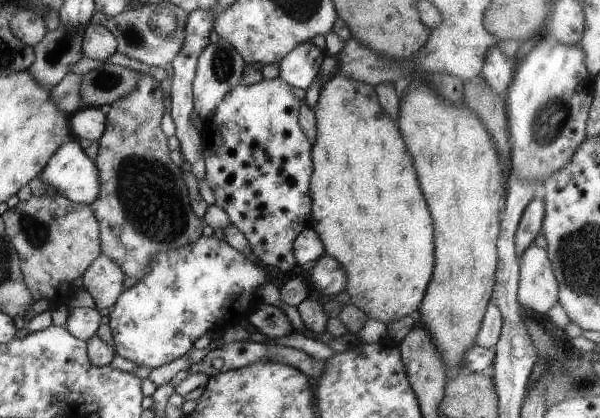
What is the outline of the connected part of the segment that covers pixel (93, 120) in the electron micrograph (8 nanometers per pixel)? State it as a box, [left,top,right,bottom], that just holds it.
[67,107,106,141]

